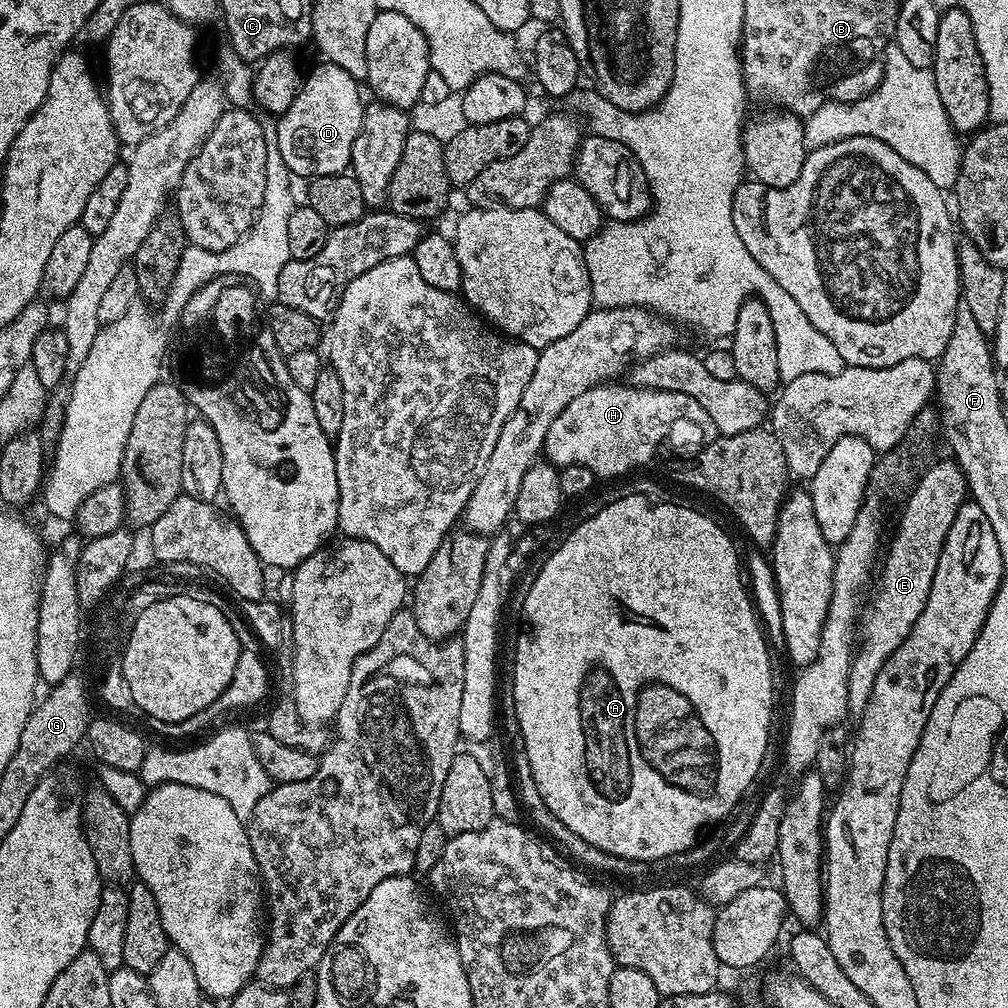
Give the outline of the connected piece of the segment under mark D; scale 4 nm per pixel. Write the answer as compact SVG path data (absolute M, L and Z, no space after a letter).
M327 62L303 77L294 102L276 120L278 150L282 150L282 162L286 162L293 177L339 176L352 163L354 138L362 130L362 114L366 103L360 97L361 85L346 74L342 66Z

